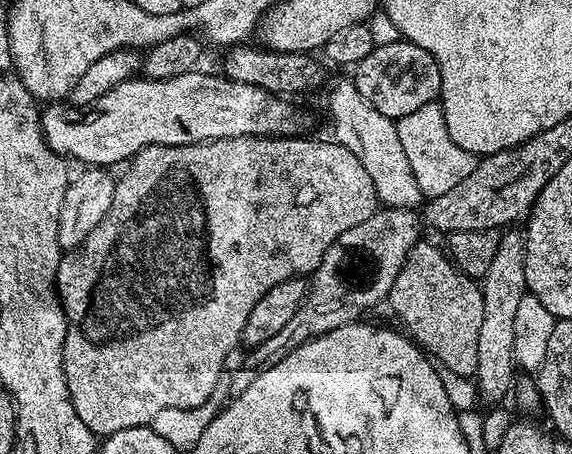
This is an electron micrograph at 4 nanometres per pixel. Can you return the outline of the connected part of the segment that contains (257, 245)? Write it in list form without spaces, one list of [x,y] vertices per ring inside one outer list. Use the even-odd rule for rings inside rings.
[[[243,135],[229,139],[207,139],[204,143],[143,147],[123,168],[123,170],[125,169],[124,176],[119,176],[115,180],[113,203],[110,205],[106,217],[100,222],[99,227],[89,233],[86,241],[80,244],[75,252],[76,275],[72,275],[73,256],[68,253],[61,254],[60,263],[56,267],[54,287],[66,315],[74,315],[74,321],[86,321],[86,317],[82,317],[82,315],[88,315],[88,313],[78,311],[78,309],[84,309],[86,303],[74,303],[74,297],[78,301],[86,301],[88,295],[94,295],[94,291],[98,289],[98,285],[102,281],[102,273],[108,267],[104,263],[106,257],[114,257],[122,265],[122,291],[116,289],[116,293],[114,293],[116,307],[112,311],[112,321],[114,319],[118,321],[120,331],[142,331],[142,337],[136,337],[136,339],[120,345],[124,349],[124,385],[92,385],[90,391],[84,389],[84,397],[78,399],[78,403],[72,403],[78,417],[82,417],[82,421],[86,421],[86,425],[92,430],[93,435],[107,437],[122,429],[147,427],[157,413],[162,413],[162,409],[202,406],[221,386],[220,374],[224,371],[224,362],[227,361],[232,346],[239,342],[246,317],[250,317],[250,309],[254,309],[256,302],[267,291],[274,289],[274,285],[287,279],[304,277],[312,273],[319,265],[322,256],[334,245],[336,239],[341,237],[342,233],[353,229],[354,225],[366,221],[378,210],[374,181],[370,179],[370,174],[366,173],[365,166],[358,161],[358,157],[350,149],[344,148],[335,141],[323,143],[320,139],[304,138]]]

